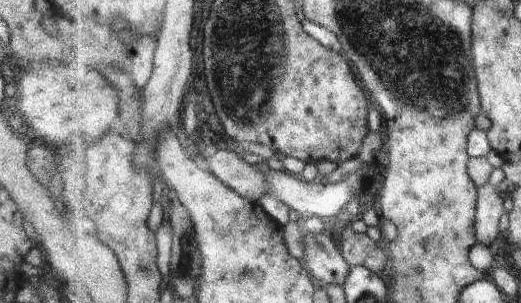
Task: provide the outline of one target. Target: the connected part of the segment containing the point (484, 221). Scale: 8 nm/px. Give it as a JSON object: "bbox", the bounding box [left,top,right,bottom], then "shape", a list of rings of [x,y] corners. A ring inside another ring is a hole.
{"bbox":[478,184,505,246],"shape":[[[487,184],[480,189],[478,202],[478,238],[481,244],[491,246],[501,234],[501,217],[505,216],[505,202],[499,194],[502,189]]]}

